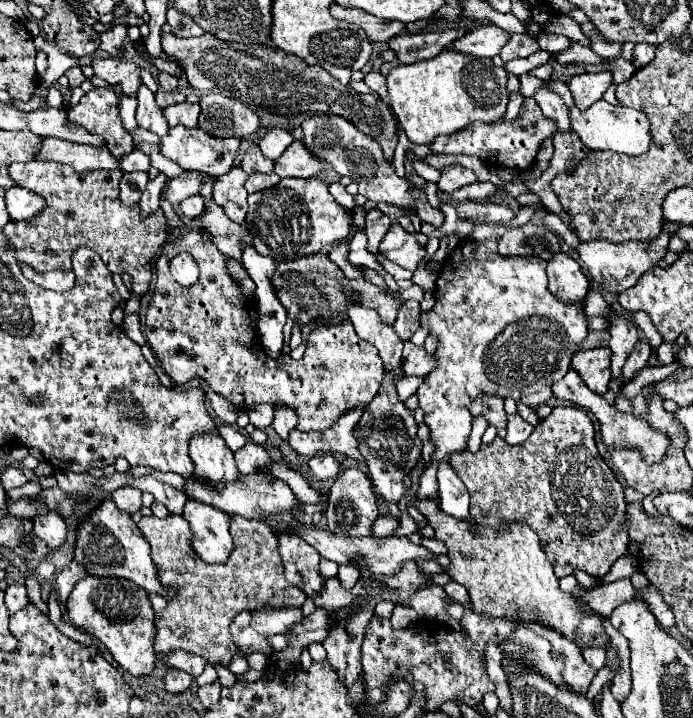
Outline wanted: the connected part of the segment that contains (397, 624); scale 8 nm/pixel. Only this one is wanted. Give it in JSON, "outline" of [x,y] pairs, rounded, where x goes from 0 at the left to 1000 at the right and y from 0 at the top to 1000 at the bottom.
{"outline":[[[571,844],[569,852],[566,852],[566,861],[563,861],[563,866],[566,866],[569,875],[586,875],[586,872],[597,869],[600,864],[603,864],[600,850],[586,847],[586,844]]]}

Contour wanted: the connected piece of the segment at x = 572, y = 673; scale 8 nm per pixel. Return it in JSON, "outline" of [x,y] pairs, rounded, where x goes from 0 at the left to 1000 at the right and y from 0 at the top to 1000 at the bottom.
{"outline":[[[765,869],[765,875],[771,875],[779,886],[791,889],[799,908],[814,911],[817,930],[811,933],[811,942],[814,942],[817,955],[831,967],[846,967],[854,944],[860,942],[860,933],[843,922],[843,916],[840,916],[837,905],[831,903],[831,897],[817,891],[814,886],[805,886],[802,880],[794,880],[791,875],[782,875],[782,872],[773,872],[773,869]]]}

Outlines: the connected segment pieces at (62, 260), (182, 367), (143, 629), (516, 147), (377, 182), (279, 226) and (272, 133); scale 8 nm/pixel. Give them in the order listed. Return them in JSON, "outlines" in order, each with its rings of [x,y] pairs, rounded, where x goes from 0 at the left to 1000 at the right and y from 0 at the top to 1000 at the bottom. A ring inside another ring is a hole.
{"outlines":[[[[46,223],[46,226],[26,226],[16,228],[13,234],[14,247],[27,260],[40,262],[58,273],[66,276],[69,287],[61,298],[49,301],[49,306],[38,309],[14,309],[3,320],[14,340],[23,348],[23,362],[35,365],[43,370],[52,382],[66,382],[75,376],[104,376],[101,368],[101,354],[113,343],[127,343],[136,348],[150,368],[159,368],[162,382],[176,382],[185,379],[190,384],[190,398],[196,409],[211,409],[216,398],[216,365],[228,354],[231,343],[242,334],[242,315],[234,292],[222,295],[225,301],[214,301],[205,306],[199,301],[199,287],[182,290],[170,279],[170,253],[176,248],[176,237],[127,237],[113,242],[101,228],[89,226],[61,226],[61,223]]],[[[283,320],[234,343],[222,368],[222,409],[214,423],[208,465],[231,510],[254,535],[291,526],[312,549],[349,571],[378,560],[395,565],[410,563],[427,574],[427,596],[439,602],[476,596],[499,571],[531,565],[554,526],[545,487],[534,476],[519,474],[505,448],[459,454],[447,465],[442,490],[433,501],[407,493],[401,499],[407,513],[384,518],[384,496],[369,496],[364,490],[364,476],[372,465],[367,421],[349,412],[343,396],[329,382],[323,354],[309,343],[306,329]],[[260,351],[274,351],[289,373],[286,393],[277,398],[257,396],[245,382],[245,362]]],[[[118,805],[98,830],[95,838],[101,866],[139,886],[165,914],[165,919],[188,936],[190,942],[208,942],[222,933],[225,911],[222,911],[222,850],[216,844],[214,827],[208,819],[199,819],[193,811],[179,805]]],[[[756,136],[750,159],[742,170],[719,167],[713,173],[687,173],[684,178],[670,178],[667,184],[661,184],[661,189],[632,189],[632,195],[626,195],[620,206],[629,214],[681,214],[696,223],[710,223],[722,231],[759,237],[771,226],[782,195],[797,189],[799,184],[802,184],[799,170],[782,162],[776,142],[771,136]]],[[[459,159],[453,164],[439,167],[436,170],[436,181],[439,181],[439,198],[442,198],[442,203],[459,220],[465,220],[476,231],[482,231],[482,237],[491,245],[502,245],[508,251],[514,248],[519,270],[528,273],[528,279],[543,281],[543,284],[545,281],[557,281],[557,284],[566,284],[566,287],[597,292],[612,309],[623,312],[626,318],[635,318],[641,312],[641,295],[638,295],[638,290],[635,287],[632,290],[623,287],[618,281],[615,270],[609,265],[597,262],[589,248],[574,245],[571,237],[569,237],[569,231],[554,220],[554,212],[551,212],[548,201],[543,201],[540,195],[534,195],[534,189],[517,184],[499,164]]],[[[410,248],[398,262],[358,273],[358,323],[375,354],[395,362],[424,362],[462,351],[468,343],[496,334],[505,326],[508,304],[473,267],[473,256],[459,248]]],[[[392,178],[381,187],[381,192],[375,195],[375,209],[390,220],[390,223],[398,223],[418,201],[424,198],[421,187],[416,181],[407,181],[407,178]]]]}

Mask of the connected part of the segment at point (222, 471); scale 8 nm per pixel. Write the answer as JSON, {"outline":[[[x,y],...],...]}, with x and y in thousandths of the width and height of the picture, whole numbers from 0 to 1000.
{"outline":[[[315,602],[280,607],[274,613],[274,638],[280,643],[280,666],[303,674],[317,685],[329,671],[346,669],[346,655],[338,643],[338,630],[323,618]]]}

